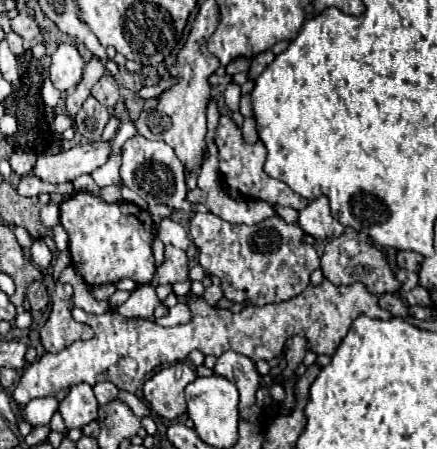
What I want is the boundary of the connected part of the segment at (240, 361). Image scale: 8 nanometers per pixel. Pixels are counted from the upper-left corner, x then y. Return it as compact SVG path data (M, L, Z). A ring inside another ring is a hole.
M227 350L219 356L217 364L213 366L217 376L227 378L239 390L239 416L249 424L261 424L263 412L255 404L255 392L261 384L261 376L255 370L255 362L247 356L241 356L233 350Z

